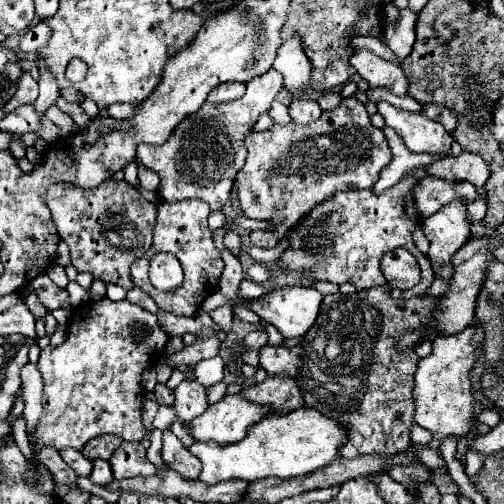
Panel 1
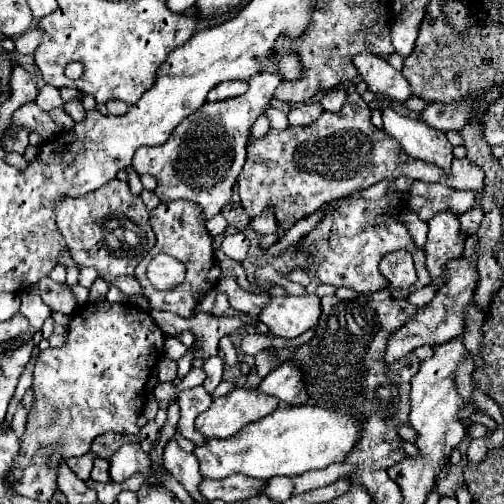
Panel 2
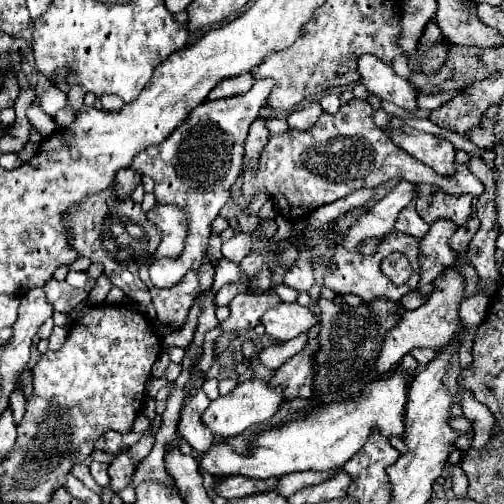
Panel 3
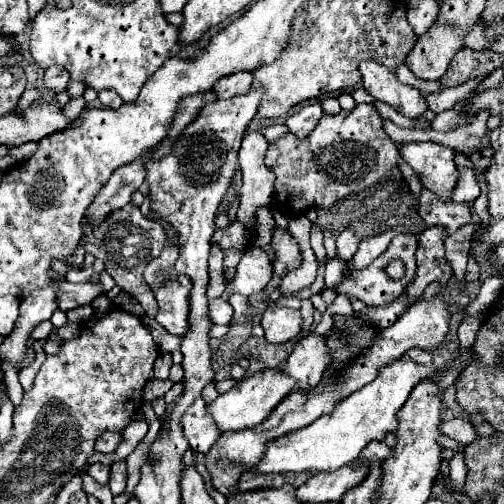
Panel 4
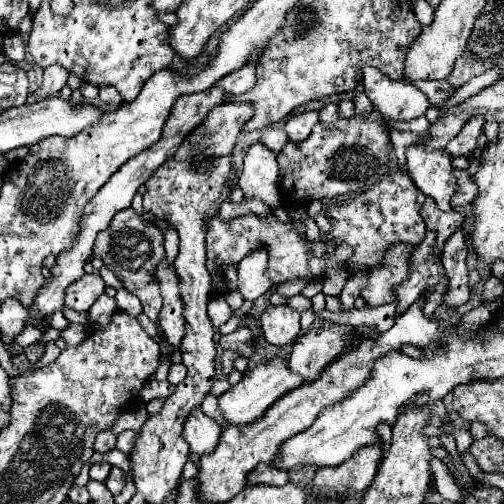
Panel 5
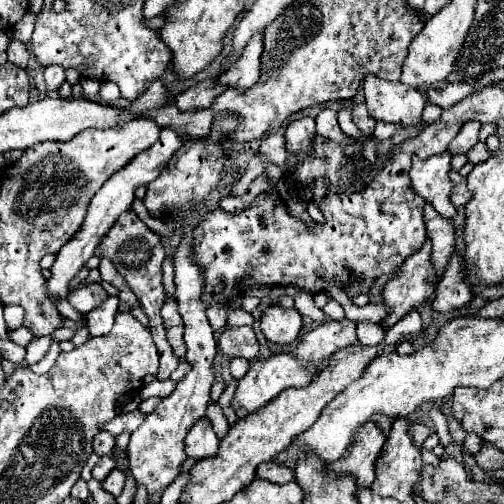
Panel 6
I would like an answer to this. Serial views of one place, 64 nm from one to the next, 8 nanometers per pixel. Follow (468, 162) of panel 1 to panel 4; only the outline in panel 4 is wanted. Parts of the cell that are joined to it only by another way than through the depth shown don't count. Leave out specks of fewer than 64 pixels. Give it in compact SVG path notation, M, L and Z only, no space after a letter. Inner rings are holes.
M358 104L352 112L322 116L318 126L304 140L286 134L272 142L266 164L276 172L276 206L288 216L298 216L308 208L328 208L334 202L370 188L396 170L398 152L382 128L384 120L372 104ZM460 168L458 170L458 184L452 194L452 202L474 202L480 194L480 186L476 182L472 168Z

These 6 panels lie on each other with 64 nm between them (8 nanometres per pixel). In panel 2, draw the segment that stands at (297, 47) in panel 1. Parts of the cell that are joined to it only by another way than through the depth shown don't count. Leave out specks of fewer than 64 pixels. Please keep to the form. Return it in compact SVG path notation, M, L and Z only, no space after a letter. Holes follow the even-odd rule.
M296 54L282 56L282 60L280 60L280 70L284 72L284 76L286 76L288 80L296 80L296 76L300 78L300 60L296 58Z

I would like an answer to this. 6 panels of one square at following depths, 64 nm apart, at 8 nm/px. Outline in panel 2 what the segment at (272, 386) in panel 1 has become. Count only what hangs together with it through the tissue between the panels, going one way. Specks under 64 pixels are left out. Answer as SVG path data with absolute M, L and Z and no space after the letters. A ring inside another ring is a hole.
M282 364L280 368L272 370L262 384L258 386L258 390L262 394L270 394L270 396L278 396L282 404L288 406L298 406L298 404L306 404L308 400L308 392L304 392L304 384L300 384L302 374L294 364Z

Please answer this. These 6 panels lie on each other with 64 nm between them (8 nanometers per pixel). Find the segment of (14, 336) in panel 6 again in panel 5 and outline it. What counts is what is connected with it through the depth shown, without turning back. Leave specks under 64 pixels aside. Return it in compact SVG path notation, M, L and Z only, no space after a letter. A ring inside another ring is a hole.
M24 326L24 328L22 328L22 332L20 332L14 340L16 340L22 348L26 348L26 346L30 346L30 344L38 342L42 336L44 336L44 332L42 332L42 330L38 330L38 328L34 328L34 326Z

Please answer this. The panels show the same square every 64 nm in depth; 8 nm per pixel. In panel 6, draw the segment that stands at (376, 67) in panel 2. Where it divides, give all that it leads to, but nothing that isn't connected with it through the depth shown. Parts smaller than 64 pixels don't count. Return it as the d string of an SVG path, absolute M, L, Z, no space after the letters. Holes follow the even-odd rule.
M366 76L364 96L368 114L374 120L400 124L404 128L422 122L424 96L414 88L398 82L386 82L378 76Z

